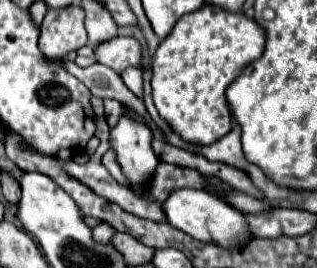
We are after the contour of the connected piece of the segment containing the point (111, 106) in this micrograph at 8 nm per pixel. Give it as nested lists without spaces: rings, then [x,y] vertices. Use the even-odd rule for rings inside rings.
[[[106,100],[106,118],[108,118],[108,122],[114,126],[116,124],[116,120],[118,120],[118,116],[120,114],[128,114],[128,112],[132,112],[128,106],[124,106],[124,104],[120,104],[120,102],[116,102],[116,100]]]

